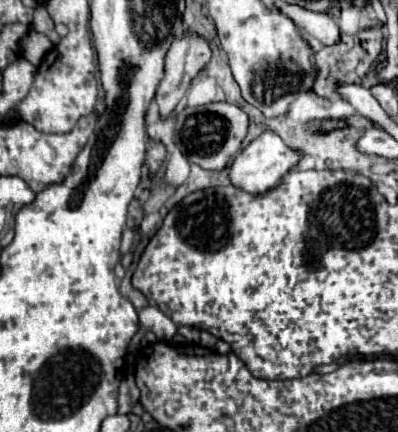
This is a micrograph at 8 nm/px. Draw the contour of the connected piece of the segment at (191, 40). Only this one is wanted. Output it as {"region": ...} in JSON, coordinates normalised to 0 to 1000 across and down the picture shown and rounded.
{"region":[[[460,76],[450,90],[435,95],[415,132],[415,178],[389,225],[405,275],[420,275],[435,262],[435,252],[465,220],[480,183],[510,160],[525,137],[530,113],[520,95],[480,76]]]}

